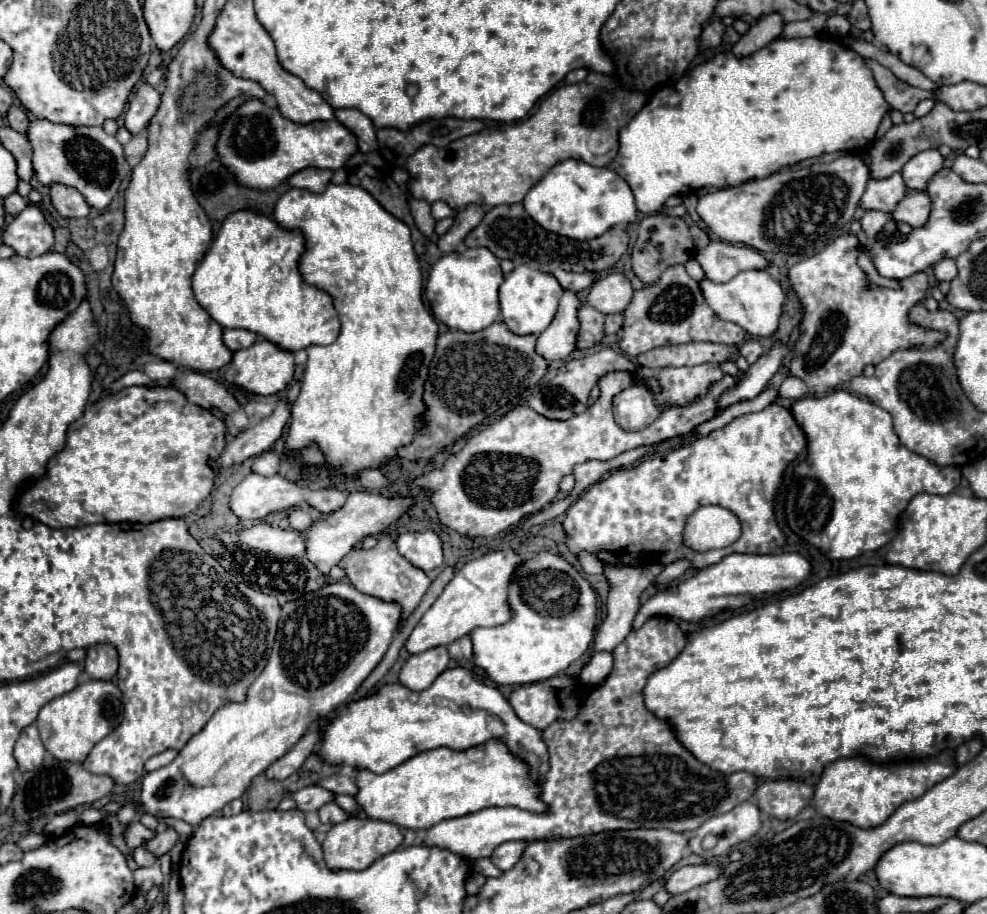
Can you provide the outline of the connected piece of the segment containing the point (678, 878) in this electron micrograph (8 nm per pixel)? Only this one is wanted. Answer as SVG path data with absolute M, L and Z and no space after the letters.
M709 863L681 867L669 877L669 881L665 883L665 889L671 895L685 893L685 891L691 891L693 887L699 887L703 883L709 883L709 881L721 877L721 873L723 873L721 867L715 867L715 865L709 865Z

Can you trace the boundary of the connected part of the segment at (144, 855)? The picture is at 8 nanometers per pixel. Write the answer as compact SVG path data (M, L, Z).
M137 847L137 849L133 851L133 859L135 859L135 863L137 863L139 867L151 867L151 865L155 863L155 857L153 857L145 847Z

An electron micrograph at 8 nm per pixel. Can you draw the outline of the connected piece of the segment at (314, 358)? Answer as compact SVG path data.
M329 183L325 193L315 195L309 193L305 189L289 189L287 193L283 193L279 197L279 201L275 203L275 209L271 213L273 221L277 225L281 225L283 229L289 231L301 231L303 239L305 239L305 251L299 259L299 273L303 277L305 283L329 293L333 297L333 305L339 313L341 319L341 333L337 337L335 343L331 345L313 345L307 349L309 359L305 365L305 375L303 375L303 383L301 383L301 393L293 403L291 409L291 427L289 427L289 437L287 437L287 451L305 451L309 441L315 441L323 453L323 473L337 469L341 473L345 473L347 477L357 477L361 471L365 469L375 469L379 465L385 465L389 459L393 459L397 455L397 449L403 445L409 445L409 441L413 441L415 429L419 429L417 417L425 411L425 405L421 401L421 393L423 393L423 383L429 371L429 361L433 359L433 349L435 349L435 341L437 341L437 323L433 319L433 315L425 309L421 293L423 293L423 277L421 277L421 269L419 269L419 261L417 255L413 251L413 243L411 243L411 233L409 227L403 221L397 221L397 217L393 217L391 213L387 213L385 209L381 209L381 205L377 205L377 201L361 187L353 187L353 185L333 185Z

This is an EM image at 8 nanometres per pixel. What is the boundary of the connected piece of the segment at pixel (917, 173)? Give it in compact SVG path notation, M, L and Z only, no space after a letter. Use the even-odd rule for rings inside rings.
M927 149L911 157L907 165L903 167L901 175L903 175L907 189L925 191L929 177L933 177L933 173L937 173L941 167L943 167L941 153L937 149Z

